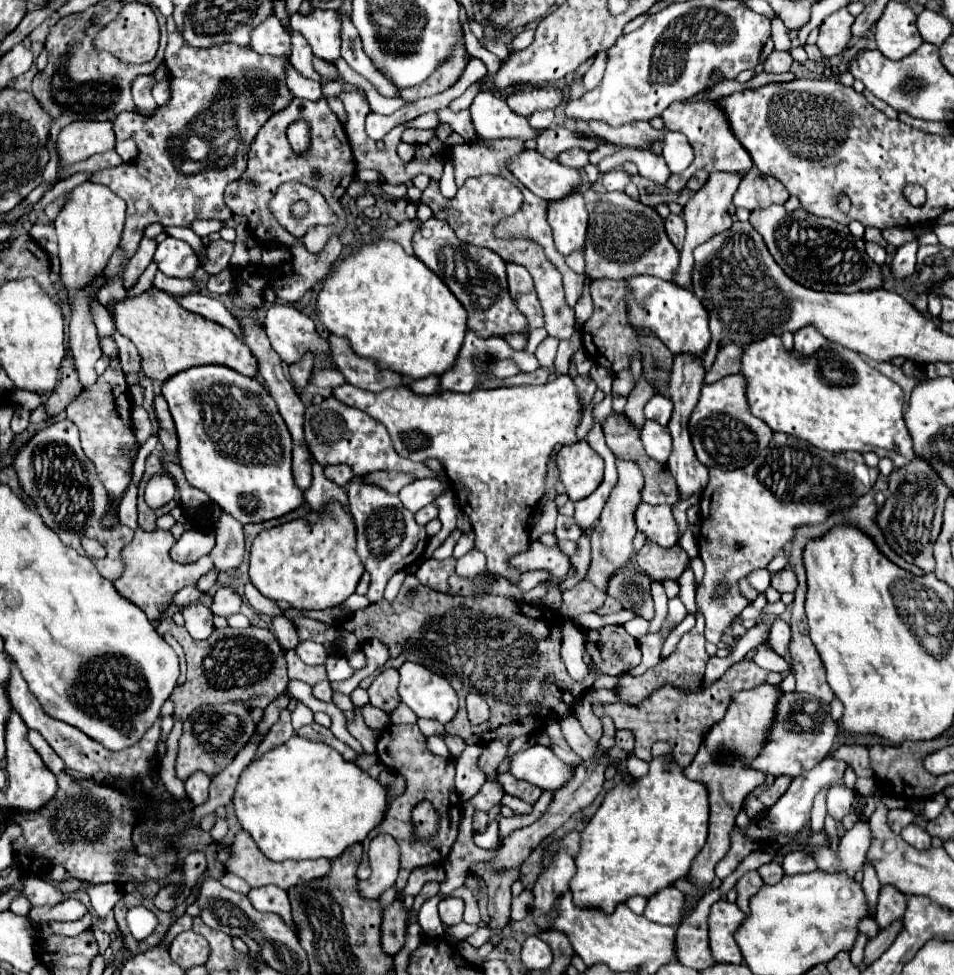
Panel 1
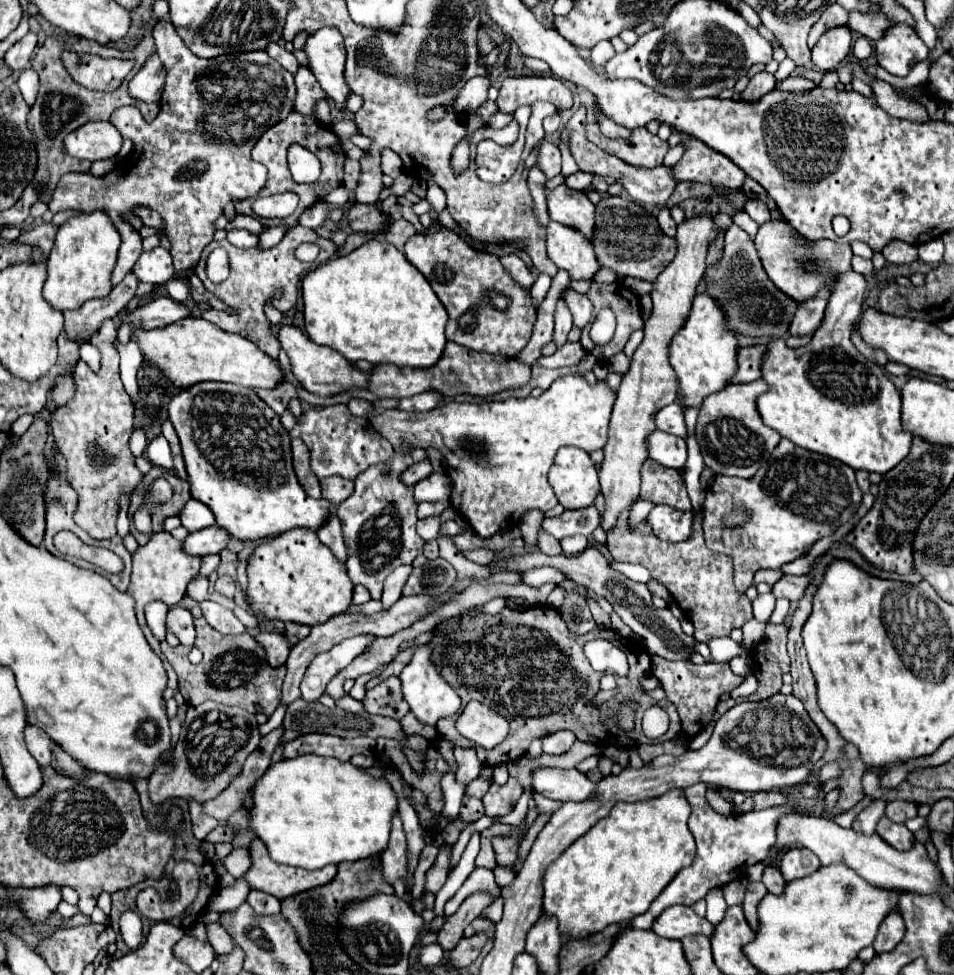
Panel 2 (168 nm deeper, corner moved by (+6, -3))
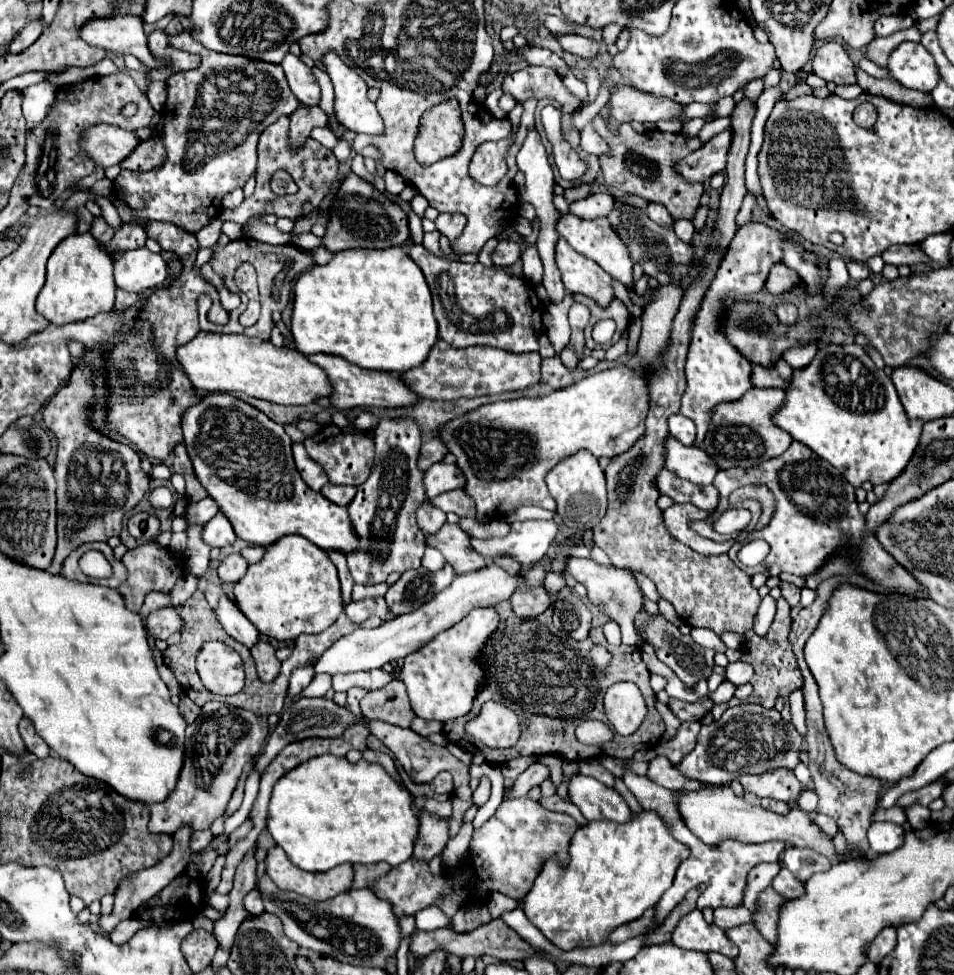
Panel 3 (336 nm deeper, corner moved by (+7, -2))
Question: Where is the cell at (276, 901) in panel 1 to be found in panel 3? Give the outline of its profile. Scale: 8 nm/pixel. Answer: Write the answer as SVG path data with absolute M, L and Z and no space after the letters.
M252 889L246 897L244 897L244 909L250 915L262 915L264 913L264 905L262 905L262 897L258 893L258 889Z

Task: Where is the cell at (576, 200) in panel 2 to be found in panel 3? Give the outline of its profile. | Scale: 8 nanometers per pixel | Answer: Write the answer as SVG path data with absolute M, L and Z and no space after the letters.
M562 215L558 225L556 225L556 229L572 245L574 251L578 251L580 255L584 255L584 257L596 261L598 265L602 265L602 269L608 275L612 275L616 281L620 281L622 285L634 287L634 281L632 281L632 259L630 259L628 247L620 241L618 233L612 229L612 225L610 225L610 221L606 217L584 221L584 219L574 217L574 215Z

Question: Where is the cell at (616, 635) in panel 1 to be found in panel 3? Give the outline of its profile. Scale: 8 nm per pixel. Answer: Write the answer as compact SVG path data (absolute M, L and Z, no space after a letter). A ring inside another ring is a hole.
M508 601L500 603L496 609L502 617L502 623L498 627L498 633L494 633L484 647L482 665L488 675L488 683L482 687L478 695L480 695L480 703L486 703L492 699L514 707L514 711L518 711L518 717L524 723L524 731L514 747L502 749L502 751L500 749L488 751L488 757L492 757L488 759L490 763L500 765L520 755L558 755L566 761L586 761L586 759L600 757L604 751L600 747L584 747L576 739L574 731L586 719L598 719L608 725L608 719L604 715L602 695L616 681L632 681L640 687L640 691L644 693L644 701L648 705L648 715L634 735L630 737L614 735L612 743L606 743L606 755L612 755L618 759L630 759L638 749L644 749L648 745L654 747L660 741L664 733L664 721L656 711L656 695L648 683L650 673L642 661L638 647L608 645L608 641L604 639L602 627L592 629L584 641L560 639L552 633L552 609L544 611L534 619L516 617ZM592 645L604 645L612 653L612 661L608 669L594 667L590 659Z

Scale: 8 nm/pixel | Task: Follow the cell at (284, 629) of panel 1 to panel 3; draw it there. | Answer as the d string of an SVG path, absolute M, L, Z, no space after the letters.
M258 641L252 647L252 657L254 657L256 669L258 669L260 681L274 681L280 673L280 661L276 659L274 651L276 649L266 641Z

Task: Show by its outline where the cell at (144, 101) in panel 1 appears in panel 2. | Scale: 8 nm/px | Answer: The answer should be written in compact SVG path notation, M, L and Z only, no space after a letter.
M157 54L149 56L145 66L129 80L129 94L139 102L159 102L163 92L165 68Z

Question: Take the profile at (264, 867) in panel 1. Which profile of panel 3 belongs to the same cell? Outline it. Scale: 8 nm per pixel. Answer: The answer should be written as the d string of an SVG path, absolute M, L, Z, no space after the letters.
M272 847L266 857L266 875L280 887L302 893L314 901L326 901L344 893L352 885L352 865L344 863L326 873L310 873L296 867L284 849Z

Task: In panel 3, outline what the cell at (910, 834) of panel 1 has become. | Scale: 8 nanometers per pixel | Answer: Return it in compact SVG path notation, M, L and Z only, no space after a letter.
M872 823L868 829L868 841L874 853L892 853L904 843L904 829L896 823Z

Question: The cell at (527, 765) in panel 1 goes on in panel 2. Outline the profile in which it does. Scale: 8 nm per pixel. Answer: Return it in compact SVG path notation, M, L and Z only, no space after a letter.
M539 766L531 772L531 778L533 778L533 790L551 800L579 802L595 792L595 784L589 782L587 776L575 768L561 770L561 768Z

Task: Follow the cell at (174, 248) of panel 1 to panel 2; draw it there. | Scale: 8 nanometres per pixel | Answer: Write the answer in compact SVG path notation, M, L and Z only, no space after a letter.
M157 246L149 252L143 252L137 264L133 266L133 272L137 274L139 282L147 284L165 284L173 278L175 268L173 268L173 258L169 250Z

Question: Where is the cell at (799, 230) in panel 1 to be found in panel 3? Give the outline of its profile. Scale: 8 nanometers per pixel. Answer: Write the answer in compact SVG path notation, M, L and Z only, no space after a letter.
M778 263L778 265L772 267L772 271L770 271L770 275L768 275L766 289L768 289L772 295L780 297L784 291L792 289L792 287L798 285L798 283L800 283L798 273L794 273L794 271L792 271L790 267L786 267L784 263Z

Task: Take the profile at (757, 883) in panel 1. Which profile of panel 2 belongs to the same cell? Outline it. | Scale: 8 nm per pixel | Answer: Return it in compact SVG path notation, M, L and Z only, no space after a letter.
M749 882L747 884L747 892L745 892L745 900L743 900L743 912L745 912L745 918L749 922L749 926L753 930L757 930L757 914L755 914L755 908L757 908L757 902L765 896L767 888L763 886L763 882Z

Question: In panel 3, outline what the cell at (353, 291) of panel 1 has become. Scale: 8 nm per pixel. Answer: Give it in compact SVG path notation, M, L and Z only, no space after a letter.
M402 247L390 249L348 249L318 267L304 271L294 285L292 305L292 339L302 355L326 353L378 371L408 371L418 367L438 341L438 325L432 313L432 295L420 273L420 267Z

